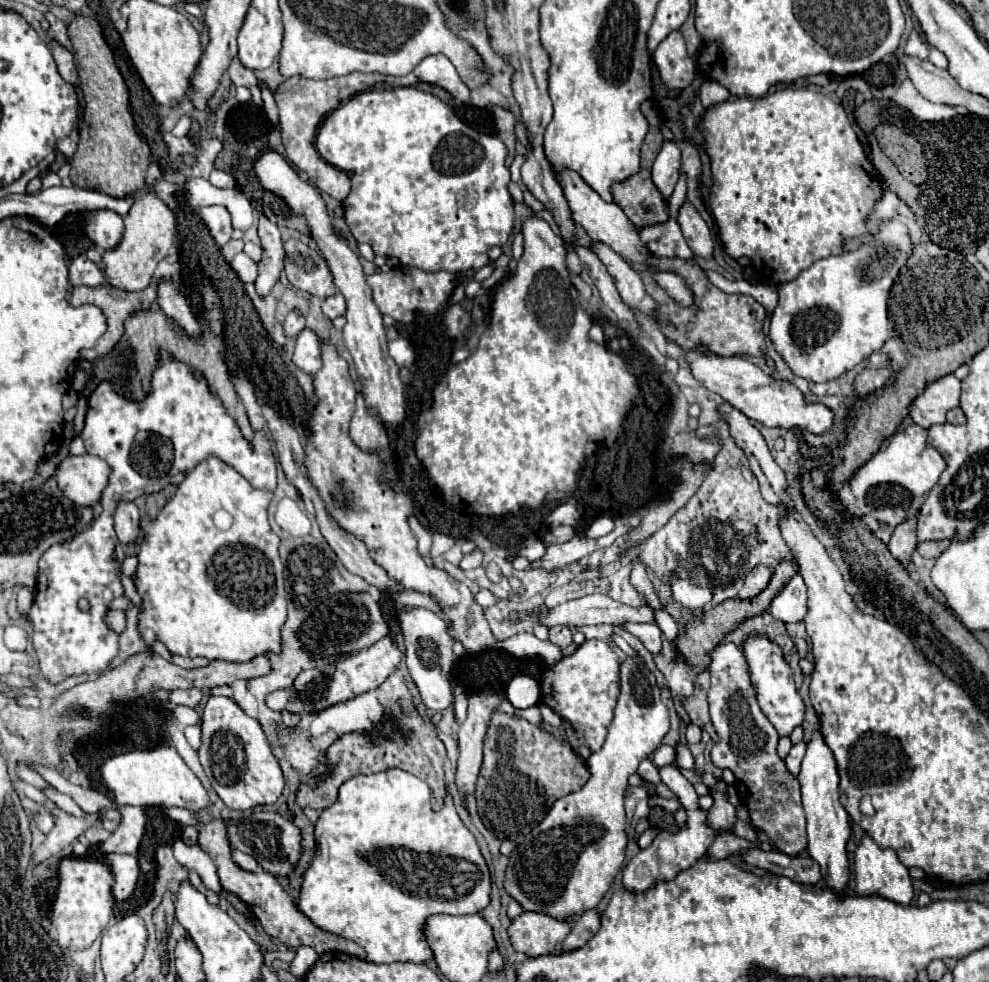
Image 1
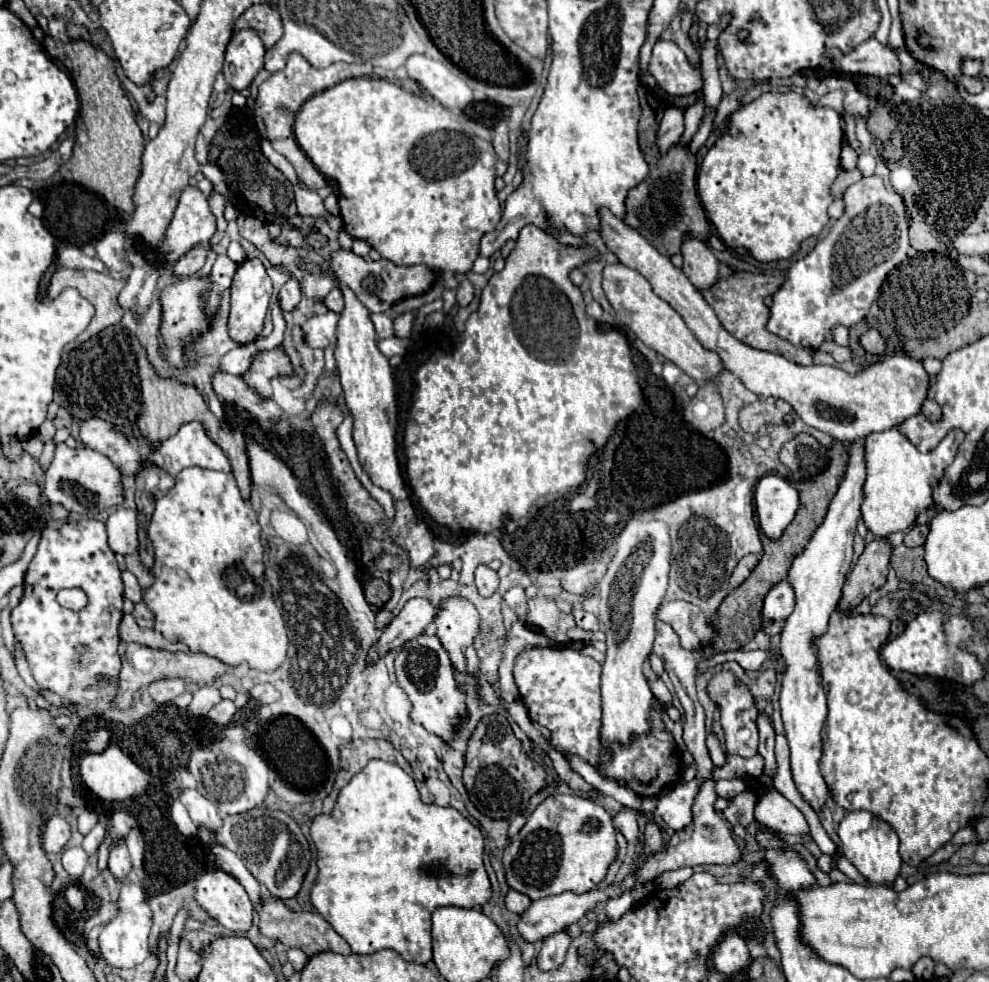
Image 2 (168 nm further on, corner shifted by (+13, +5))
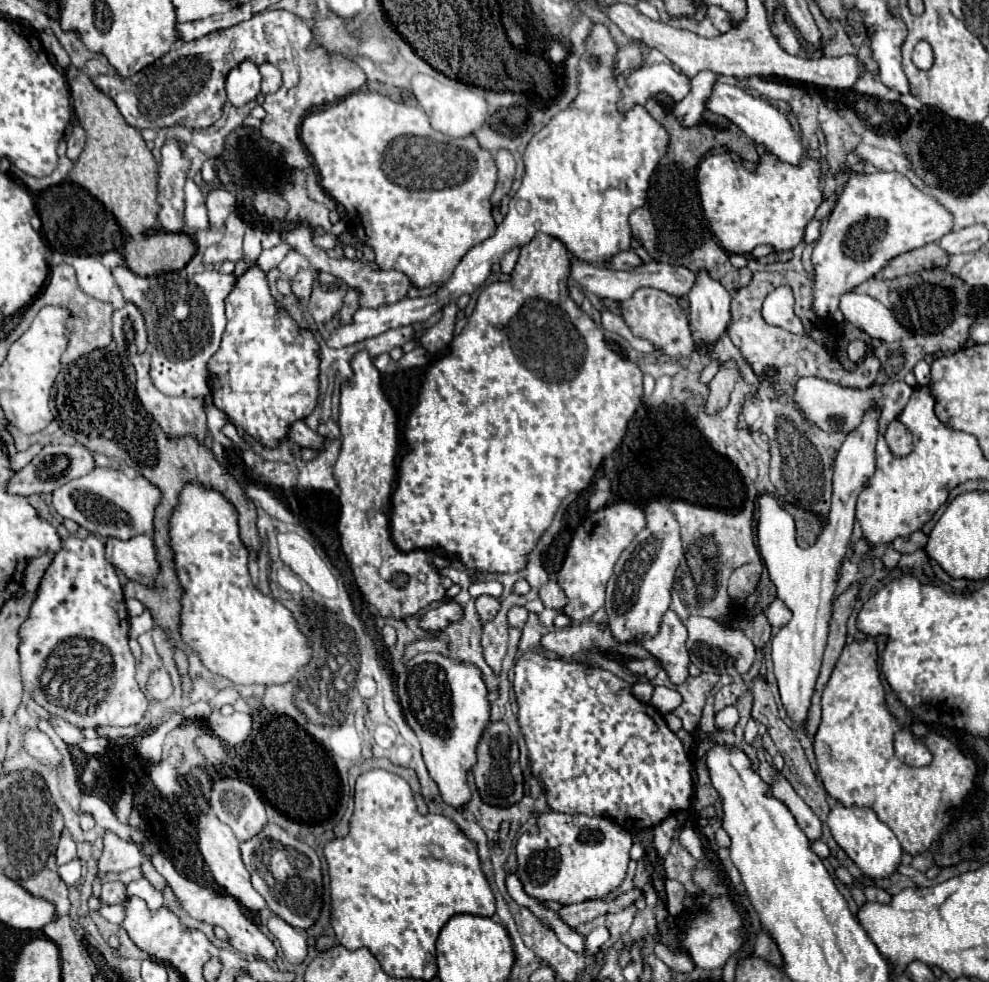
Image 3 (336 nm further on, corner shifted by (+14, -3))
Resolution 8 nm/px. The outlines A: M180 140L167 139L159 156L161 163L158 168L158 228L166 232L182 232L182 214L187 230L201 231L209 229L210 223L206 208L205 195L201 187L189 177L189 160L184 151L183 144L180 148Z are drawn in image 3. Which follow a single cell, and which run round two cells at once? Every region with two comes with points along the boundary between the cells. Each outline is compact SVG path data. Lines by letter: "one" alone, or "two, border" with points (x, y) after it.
A: two, border (188, 176), (184, 183), (184, 213)

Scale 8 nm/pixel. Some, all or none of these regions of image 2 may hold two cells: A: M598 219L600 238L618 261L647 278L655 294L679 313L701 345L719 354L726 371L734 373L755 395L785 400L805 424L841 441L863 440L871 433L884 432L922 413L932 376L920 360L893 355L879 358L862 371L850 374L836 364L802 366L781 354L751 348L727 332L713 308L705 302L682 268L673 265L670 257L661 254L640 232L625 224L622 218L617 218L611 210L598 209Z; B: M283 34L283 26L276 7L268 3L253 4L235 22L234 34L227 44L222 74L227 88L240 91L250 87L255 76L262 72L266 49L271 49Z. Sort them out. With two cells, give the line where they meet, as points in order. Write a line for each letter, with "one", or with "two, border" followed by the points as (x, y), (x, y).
A: one
B: two, border (234, 32), (242, 27), (250, 26), (258, 33), (266, 48)

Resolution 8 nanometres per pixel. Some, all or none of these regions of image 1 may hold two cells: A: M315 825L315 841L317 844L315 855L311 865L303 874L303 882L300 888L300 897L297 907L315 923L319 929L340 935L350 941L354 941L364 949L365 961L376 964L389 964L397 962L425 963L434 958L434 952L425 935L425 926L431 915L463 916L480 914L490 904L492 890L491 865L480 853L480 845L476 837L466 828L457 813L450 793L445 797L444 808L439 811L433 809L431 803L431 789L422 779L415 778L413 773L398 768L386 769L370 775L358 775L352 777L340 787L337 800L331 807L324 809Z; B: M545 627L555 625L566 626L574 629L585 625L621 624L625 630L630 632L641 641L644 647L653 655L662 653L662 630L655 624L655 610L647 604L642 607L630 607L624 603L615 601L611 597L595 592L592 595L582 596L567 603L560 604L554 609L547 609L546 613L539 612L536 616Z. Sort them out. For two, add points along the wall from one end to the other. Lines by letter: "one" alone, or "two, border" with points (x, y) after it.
A: one
B: two, border (654, 624), (625, 622), (622, 625)

